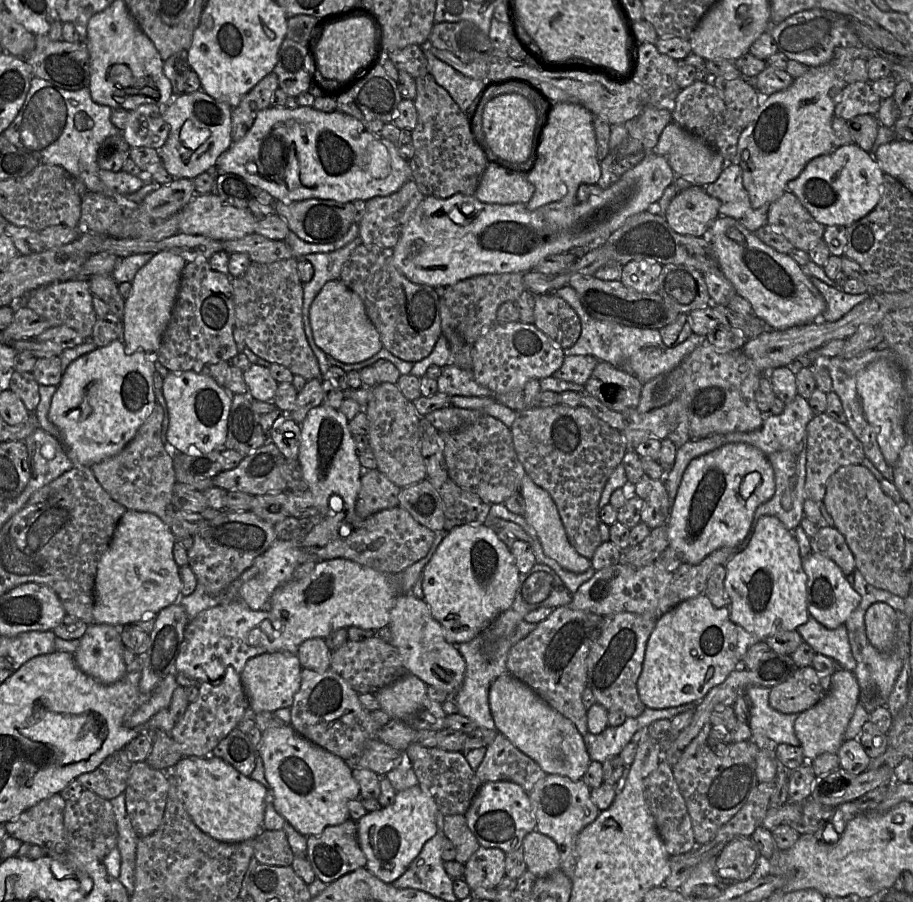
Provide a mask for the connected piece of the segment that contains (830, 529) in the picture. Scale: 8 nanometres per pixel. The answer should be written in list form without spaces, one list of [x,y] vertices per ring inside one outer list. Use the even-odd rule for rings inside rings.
[[[834,526],[820,527],[810,538],[811,550],[833,560],[847,576],[856,570],[855,558],[846,539]]]

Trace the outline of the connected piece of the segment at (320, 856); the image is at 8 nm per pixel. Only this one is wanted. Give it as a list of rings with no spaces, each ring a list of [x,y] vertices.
[[[351,818],[340,825],[327,827],[319,835],[306,837],[306,857],[316,877],[326,884],[366,866],[366,856],[358,841],[357,823]]]

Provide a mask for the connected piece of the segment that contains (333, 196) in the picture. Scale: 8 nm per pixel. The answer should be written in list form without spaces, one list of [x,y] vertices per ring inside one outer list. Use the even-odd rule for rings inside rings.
[[[268,107],[260,111],[252,127],[247,134],[237,143],[233,143],[217,160],[216,174],[231,173],[244,178],[247,182],[261,188],[273,196],[276,200],[285,202],[302,201],[311,198],[328,199],[340,203],[353,202],[355,200],[367,201],[373,197],[388,196],[398,191],[406,182],[412,179],[412,170],[409,162],[403,159],[399,153],[397,144],[390,142],[379,134],[371,132],[356,118],[339,111],[324,113],[313,107]]]

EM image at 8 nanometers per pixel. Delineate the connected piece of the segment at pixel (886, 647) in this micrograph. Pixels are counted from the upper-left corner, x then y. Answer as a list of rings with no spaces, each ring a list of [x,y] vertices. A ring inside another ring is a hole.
[[[874,603],[865,613],[865,627],[870,643],[878,651],[888,653],[896,638],[897,611],[887,603]]]

